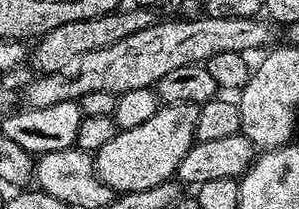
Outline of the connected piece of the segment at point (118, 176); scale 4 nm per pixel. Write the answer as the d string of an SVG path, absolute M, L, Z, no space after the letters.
M169 103L160 106L159 111L153 113L149 121L137 125L137 129L116 130L113 141L94 152L95 172L116 193L161 185L161 181L178 172L181 157L185 157L192 143L196 142L198 112L198 103Z

